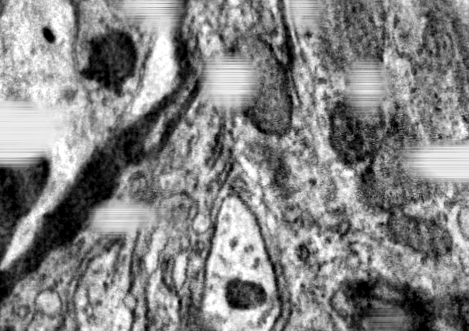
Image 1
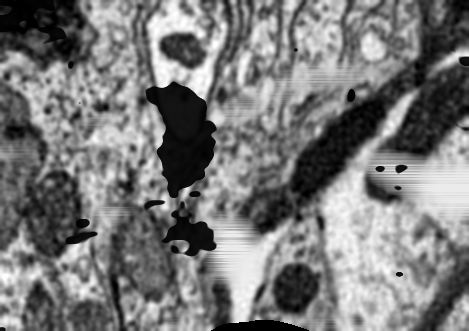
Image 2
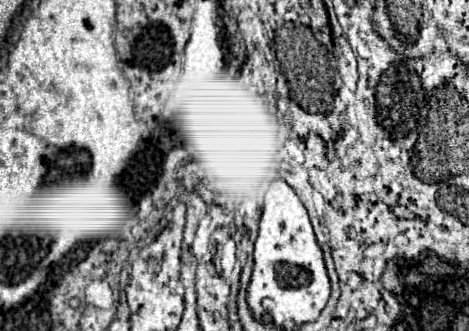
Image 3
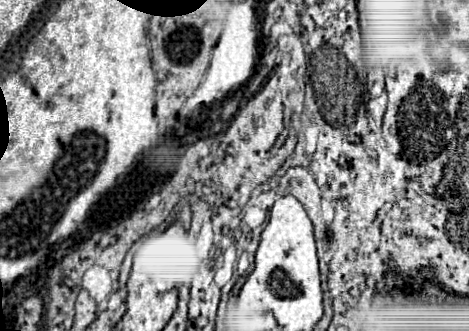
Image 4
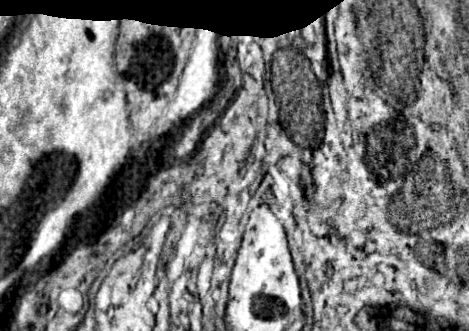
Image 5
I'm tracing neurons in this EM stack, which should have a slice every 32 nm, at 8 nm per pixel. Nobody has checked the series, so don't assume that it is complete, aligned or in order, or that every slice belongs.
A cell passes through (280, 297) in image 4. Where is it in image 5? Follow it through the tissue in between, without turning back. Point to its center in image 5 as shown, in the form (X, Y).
(266, 310)

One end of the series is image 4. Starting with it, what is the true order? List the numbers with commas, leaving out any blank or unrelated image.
4, 2, 3, 1, 5

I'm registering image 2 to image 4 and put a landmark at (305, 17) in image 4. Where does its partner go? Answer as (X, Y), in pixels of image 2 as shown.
(174, 319)

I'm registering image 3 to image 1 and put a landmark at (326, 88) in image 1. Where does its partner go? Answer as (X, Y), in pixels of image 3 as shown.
(368, 67)

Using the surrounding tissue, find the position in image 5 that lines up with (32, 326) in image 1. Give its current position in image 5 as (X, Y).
(52, 323)

